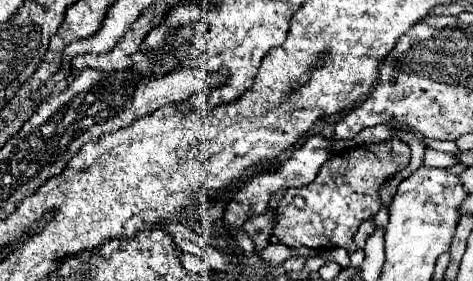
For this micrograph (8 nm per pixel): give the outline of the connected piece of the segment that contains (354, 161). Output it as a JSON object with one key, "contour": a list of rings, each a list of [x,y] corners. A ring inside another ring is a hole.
{"contour":[[[392,135],[384,143],[362,145],[332,155],[320,167],[316,179],[310,185],[300,189],[288,189],[282,195],[278,207],[274,209],[274,235],[280,239],[280,243],[288,247],[312,247],[322,251],[326,251],[328,247],[344,247],[348,253],[354,253],[358,249],[354,243],[358,227],[364,221],[372,219],[380,209],[380,185],[398,171],[406,169],[408,163],[410,147],[398,135]],[[296,195],[302,195],[306,199],[304,209],[294,207],[292,199]]]}

